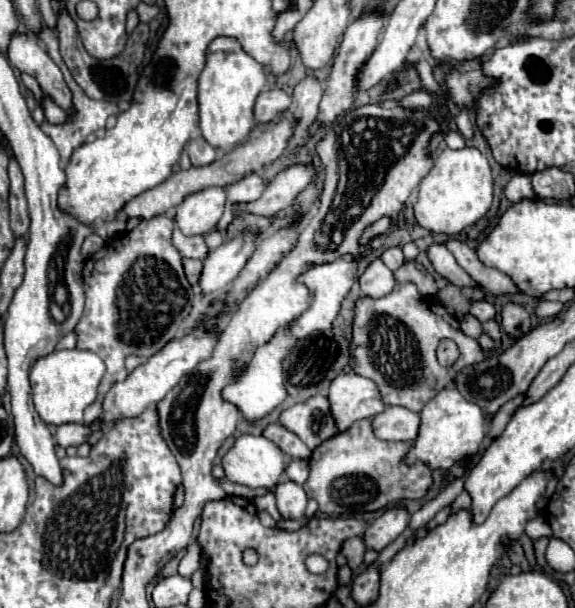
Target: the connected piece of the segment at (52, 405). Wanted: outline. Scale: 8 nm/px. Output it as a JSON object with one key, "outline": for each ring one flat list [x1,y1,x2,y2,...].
{"outline":[[64,349,52,351,44,357,38,357,30,369,30,385,34,393,34,405,40,419,46,425,64,425,64,423,82,423,84,409,96,401,98,385,106,373,104,361,86,349]]}

